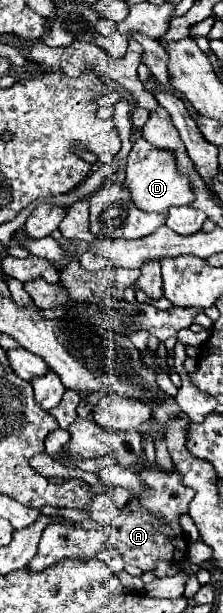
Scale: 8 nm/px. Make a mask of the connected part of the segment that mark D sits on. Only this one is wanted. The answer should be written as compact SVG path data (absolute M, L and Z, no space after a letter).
M138 138L126 158L126 180L124 180L134 206L140 208L142 212L156 212L156 214L166 214L168 208L172 206L182 206L190 204L194 200L194 194L190 190L188 180L178 174L174 156L166 150L154 148L146 140Z

